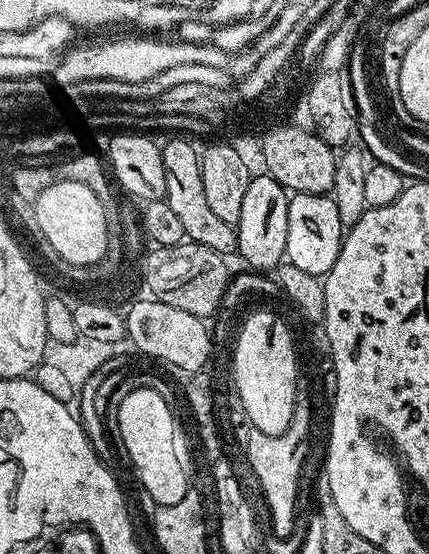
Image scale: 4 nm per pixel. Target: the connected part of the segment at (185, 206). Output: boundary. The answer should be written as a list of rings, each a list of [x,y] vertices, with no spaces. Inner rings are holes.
[[[170,139],[161,144],[164,165],[164,178],[167,186],[165,202],[172,207],[179,219],[185,238],[199,243],[223,257],[233,256],[238,249],[238,233],[235,224],[220,221],[216,212],[208,205],[204,197],[203,160],[198,159],[198,151],[186,139]]]

